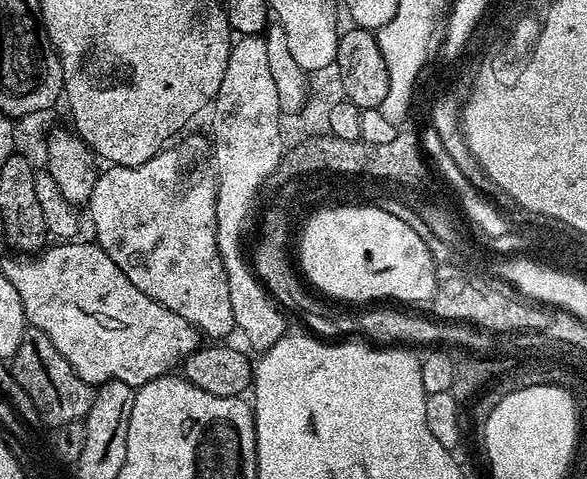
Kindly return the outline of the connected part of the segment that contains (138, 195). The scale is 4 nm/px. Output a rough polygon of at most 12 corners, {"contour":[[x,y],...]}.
{"contour":[[165,147],[108,165],[94,241],[205,338],[233,332],[216,190]]}

